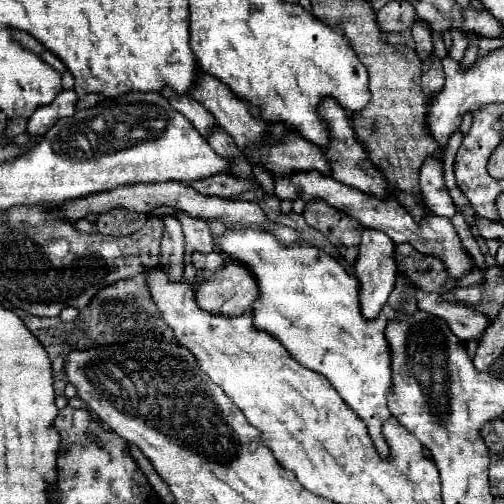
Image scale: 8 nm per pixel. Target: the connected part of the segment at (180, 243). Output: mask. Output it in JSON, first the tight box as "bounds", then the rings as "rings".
{"bounds":[160,216,184,280],"rings":[[[162,216],[164,236],[160,264],[170,270],[172,280],[180,280],[184,274],[184,236],[178,220],[174,216]]]}

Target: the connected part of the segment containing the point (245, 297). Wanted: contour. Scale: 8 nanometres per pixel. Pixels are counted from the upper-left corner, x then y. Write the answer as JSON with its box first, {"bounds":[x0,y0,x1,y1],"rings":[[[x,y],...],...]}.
{"bounds":[198,262,258,316],"rings":[[[228,262],[218,276],[208,276],[198,288],[198,304],[210,312],[236,316],[258,298],[258,282],[242,262]]]}

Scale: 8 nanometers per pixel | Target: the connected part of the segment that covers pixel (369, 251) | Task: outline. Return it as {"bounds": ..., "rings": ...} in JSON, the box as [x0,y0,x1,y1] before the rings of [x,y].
{"bounds":[356,228,396,318],"rings":[[[364,228],[362,232],[362,244],[360,244],[360,254],[358,254],[358,268],[356,268],[356,278],[360,280],[360,304],[362,304],[362,314],[366,318],[376,318],[386,304],[390,292],[394,290],[396,282],[396,260],[394,260],[394,244],[392,240],[374,228]]]}

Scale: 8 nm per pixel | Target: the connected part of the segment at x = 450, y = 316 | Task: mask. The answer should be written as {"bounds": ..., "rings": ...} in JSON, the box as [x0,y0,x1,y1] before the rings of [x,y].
{"bounds":[416,292,490,340],"rings":[[[416,292],[418,298],[418,308],[426,310],[428,314],[434,314],[442,320],[448,322],[450,330],[462,340],[480,340],[490,326],[490,320],[478,312],[476,308],[464,306],[464,304],[452,304],[442,300],[438,294],[426,294],[426,292]]]}

